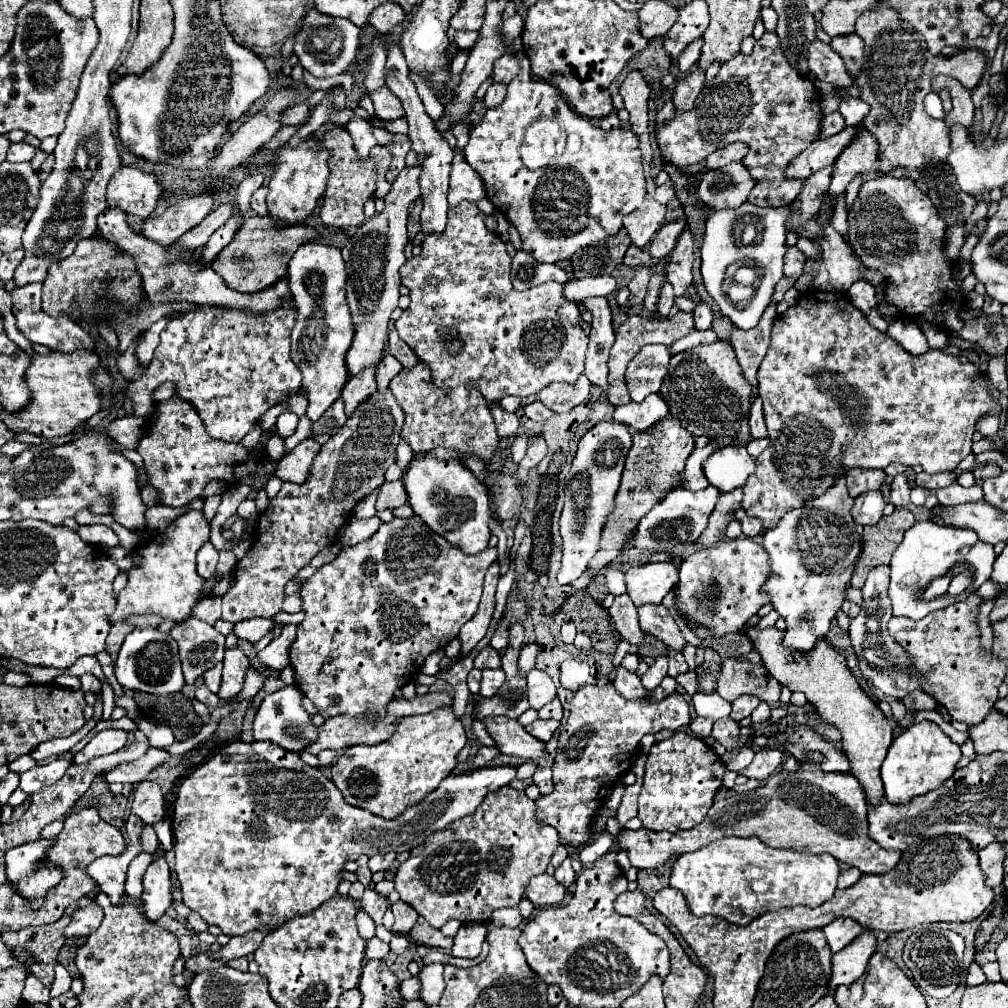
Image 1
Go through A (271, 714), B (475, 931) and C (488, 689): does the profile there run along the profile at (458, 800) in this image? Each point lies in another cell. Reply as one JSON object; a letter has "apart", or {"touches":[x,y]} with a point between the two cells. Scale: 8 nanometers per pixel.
{"A":{"touches":[278,745]},"B":"apart","C":"apart"}

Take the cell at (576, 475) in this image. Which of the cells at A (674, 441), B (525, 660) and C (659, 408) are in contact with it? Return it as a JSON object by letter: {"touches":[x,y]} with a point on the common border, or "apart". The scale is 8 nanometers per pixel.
{"A":{"touches":[614,501]},"B":"apart","C":{"touches":[622,423]}}

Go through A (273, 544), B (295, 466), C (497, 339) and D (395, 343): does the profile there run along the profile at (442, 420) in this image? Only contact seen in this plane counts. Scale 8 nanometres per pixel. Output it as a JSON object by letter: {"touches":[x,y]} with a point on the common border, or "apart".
{"A":{"touches":[401,408]},"B":"apart","C":{"touches":[453,386]},"D":{"touches":[412,366]}}

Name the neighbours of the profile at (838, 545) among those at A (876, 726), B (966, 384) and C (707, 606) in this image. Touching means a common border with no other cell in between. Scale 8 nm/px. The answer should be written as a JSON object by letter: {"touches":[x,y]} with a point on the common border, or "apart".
{"A":{"touches":[796,648]},"B":{"touches":[806,502]},"C":{"touches":[770,573]}}

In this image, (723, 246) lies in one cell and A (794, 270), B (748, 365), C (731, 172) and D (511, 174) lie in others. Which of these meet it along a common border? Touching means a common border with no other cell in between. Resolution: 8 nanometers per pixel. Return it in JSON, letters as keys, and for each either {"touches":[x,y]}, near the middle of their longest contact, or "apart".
{"A":{"touches":[785,260]},"B":{"touches":[757,323]},"C":{"touches":[728,207]},"D":"apart"}

